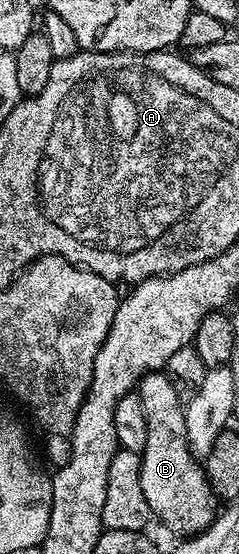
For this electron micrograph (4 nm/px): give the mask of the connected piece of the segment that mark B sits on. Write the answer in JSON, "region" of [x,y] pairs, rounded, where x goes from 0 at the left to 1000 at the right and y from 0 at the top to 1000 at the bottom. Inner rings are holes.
{"region":[[[636,668],[628,675],[594,679],[573,691],[565,709],[598,729],[598,751],[615,751],[615,801],[590,814],[590,872],[598,874],[598,895],[623,912],[628,930],[674,942],[741,968],[803,968],[891,944],[916,926],[916,901],[891,890],[874,863],[858,857],[858,843],[828,829],[812,827],[791,812],[782,794],[782,773],[774,771],[774,735],[762,713],[707,684],[703,673]]]}

